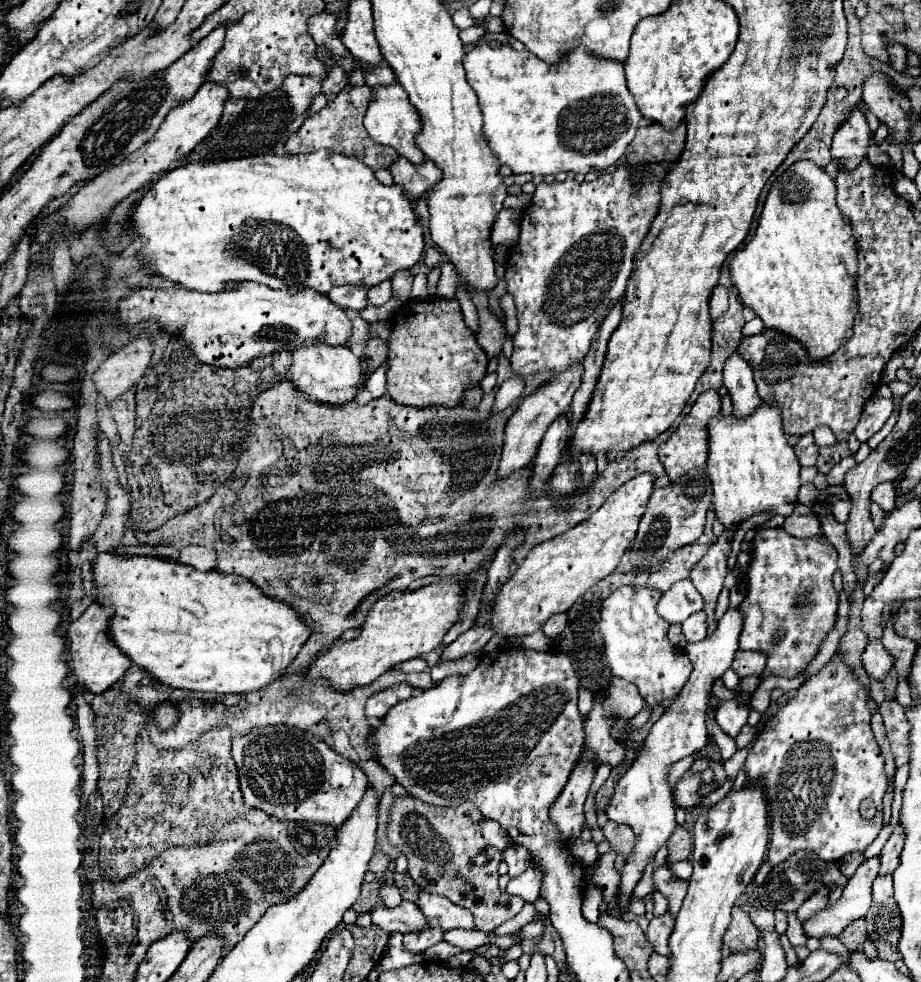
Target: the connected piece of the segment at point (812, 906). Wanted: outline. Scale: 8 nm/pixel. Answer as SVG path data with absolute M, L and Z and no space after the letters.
M821 887L821 891L815 891L815 895L811 895L811 897L797 909L799 921L805 921L805 919L809 919L811 915L815 915L817 911L825 909L827 899L829 899L829 887Z

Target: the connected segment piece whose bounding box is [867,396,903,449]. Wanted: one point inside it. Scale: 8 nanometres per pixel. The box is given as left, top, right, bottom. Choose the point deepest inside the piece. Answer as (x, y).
(887, 428)

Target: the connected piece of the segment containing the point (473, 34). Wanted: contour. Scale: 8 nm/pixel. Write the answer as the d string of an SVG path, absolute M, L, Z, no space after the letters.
M472 26L465 31L461 31L461 41L463 43L477 43L479 39L485 34L485 29L483 26Z

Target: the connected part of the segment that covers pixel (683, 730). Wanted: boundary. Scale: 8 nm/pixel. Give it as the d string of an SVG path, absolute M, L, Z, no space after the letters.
M729 607L723 619L717 623L717 631L703 639L701 643L689 643L685 652L693 661L695 669L689 675L685 687L681 689L679 697L665 709L661 719L651 727L649 735L645 737L641 749L637 751L637 757L633 765L625 771L625 775L619 779L611 803L607 807L609 821L629 825L635 833L635 847L629 855L623 871L621 871L621 883L617 887L615 901L609 903L609 909L619 909L621 913L629 911L629 903L633 899L633 889L639 883L647 863L655 853L667 843L671 833L677 827L675 821L675 801L671 795L671 785L667 781L669 769L675 761L693 755L695 751L701 751L709 737L705 729L705 715L709 705L709 693L715 679L719 679L733 663L737 653L737 639L741 635L741 611L737 607Z

